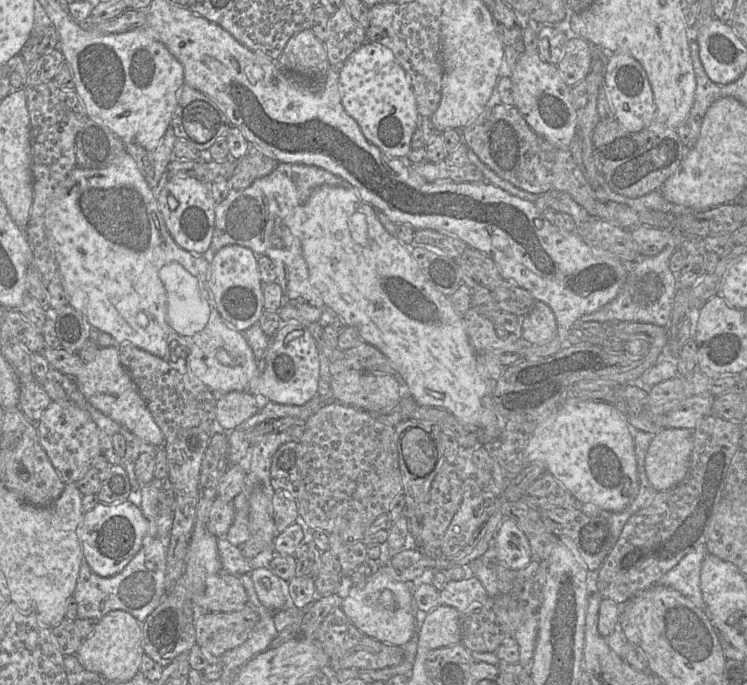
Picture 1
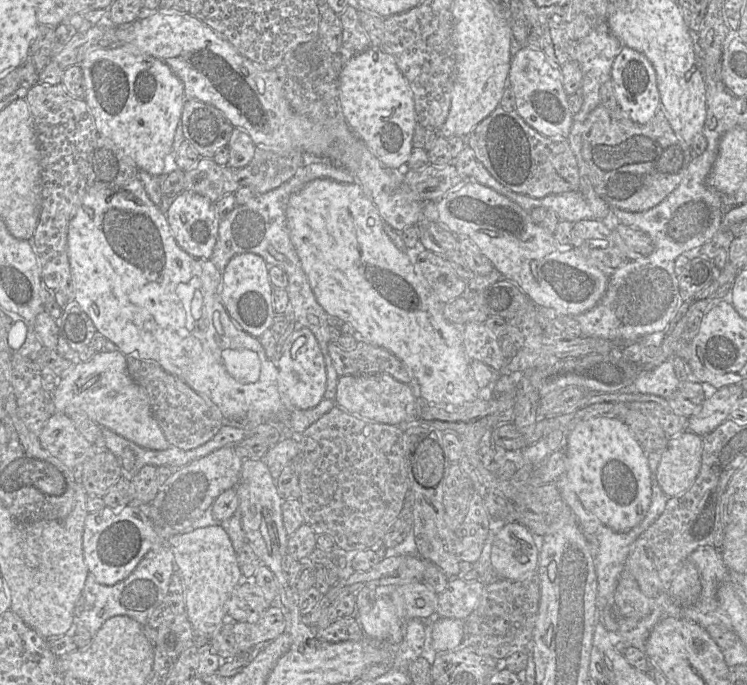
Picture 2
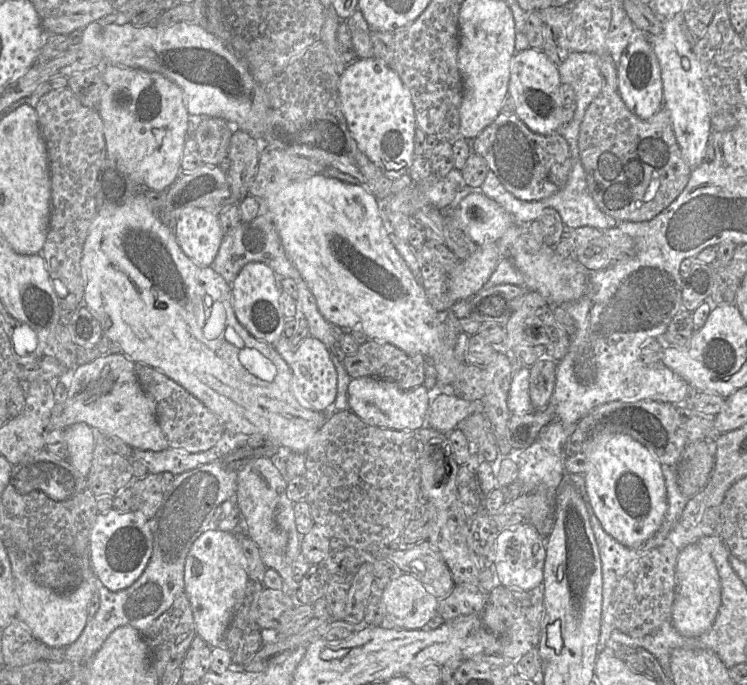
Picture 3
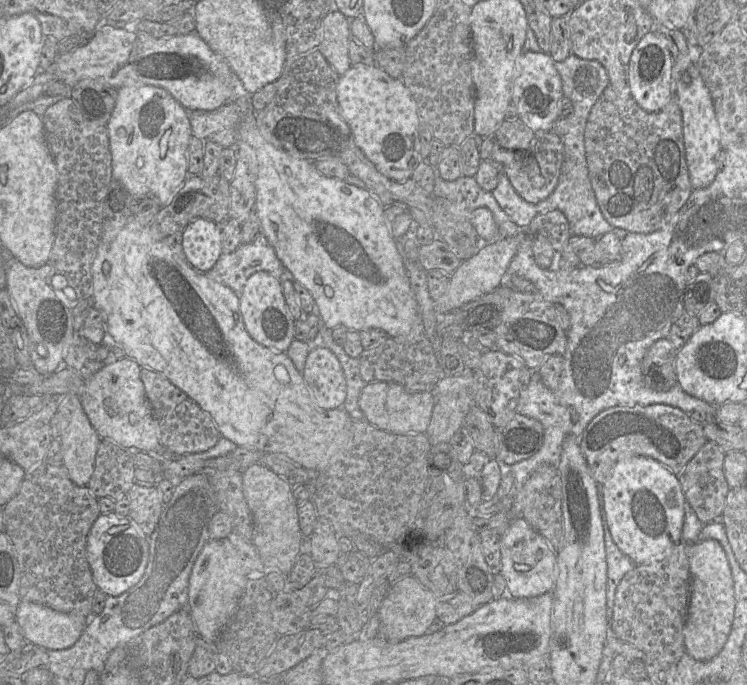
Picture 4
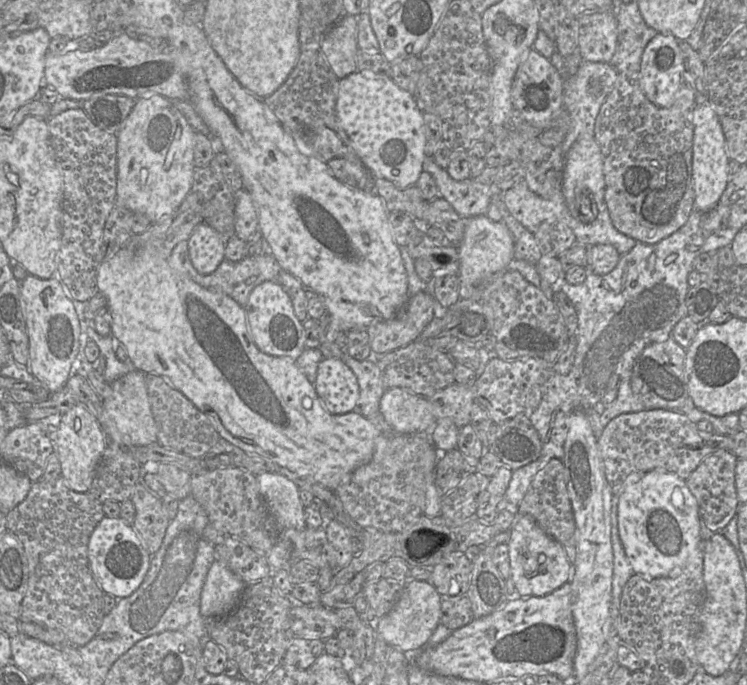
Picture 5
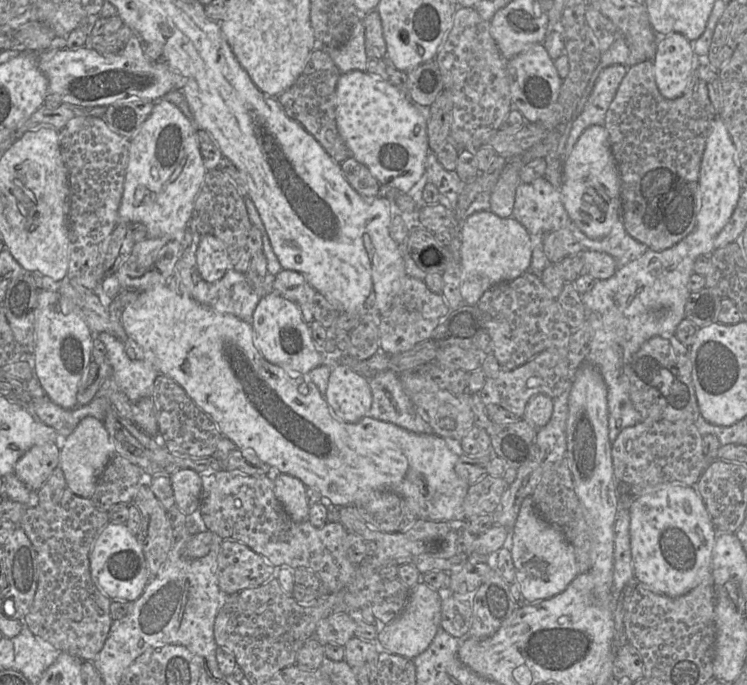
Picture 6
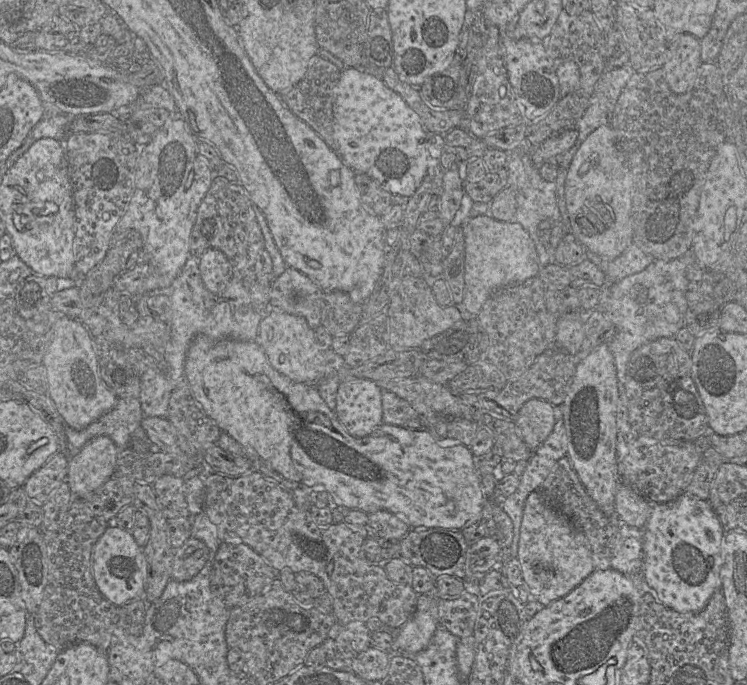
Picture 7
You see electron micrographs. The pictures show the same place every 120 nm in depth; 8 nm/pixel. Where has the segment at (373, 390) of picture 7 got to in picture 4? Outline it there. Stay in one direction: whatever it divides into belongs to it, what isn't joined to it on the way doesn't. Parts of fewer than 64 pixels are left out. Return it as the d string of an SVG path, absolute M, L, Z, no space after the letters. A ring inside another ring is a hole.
M323 345L313 347L301 374L319 408L343 408L346 379L338 358L330 349Z

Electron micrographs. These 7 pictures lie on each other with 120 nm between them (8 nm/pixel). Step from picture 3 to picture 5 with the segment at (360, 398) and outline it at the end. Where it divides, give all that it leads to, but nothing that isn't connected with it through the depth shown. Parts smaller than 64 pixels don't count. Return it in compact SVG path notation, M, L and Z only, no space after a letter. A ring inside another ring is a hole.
M399 387L386 389L379 407L385 421L399 434L429 432L437 420L428 398Z

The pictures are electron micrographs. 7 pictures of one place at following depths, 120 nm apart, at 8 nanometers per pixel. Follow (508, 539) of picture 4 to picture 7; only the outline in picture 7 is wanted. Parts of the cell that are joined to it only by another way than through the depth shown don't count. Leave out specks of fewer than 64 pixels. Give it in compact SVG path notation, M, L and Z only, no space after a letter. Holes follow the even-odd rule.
M540 490L530 493L525 501L517 559L524 585L533 600L544 606L566 596L596 569L586 537L548 505Z

